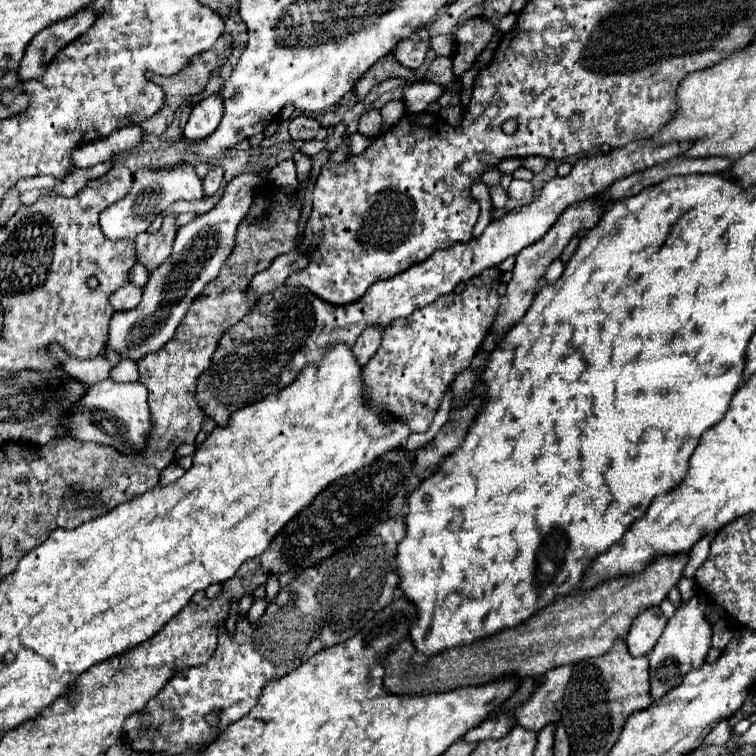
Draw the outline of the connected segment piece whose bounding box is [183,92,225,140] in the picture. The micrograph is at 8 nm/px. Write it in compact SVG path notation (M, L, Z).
M219 92L207 96L205 100L201 100L193 112L189 114L187 123L183 128L185 136L197 136L202 140L203 136L209 136L221 122L223 118L223 96Z

